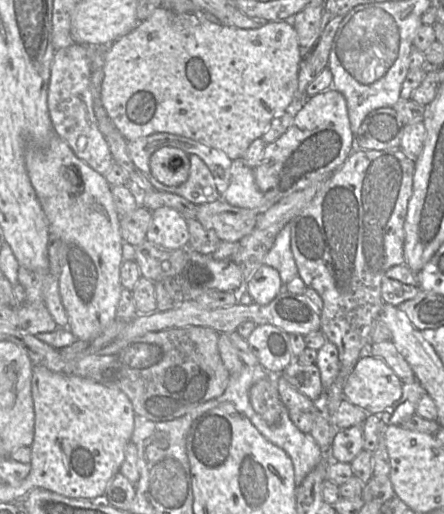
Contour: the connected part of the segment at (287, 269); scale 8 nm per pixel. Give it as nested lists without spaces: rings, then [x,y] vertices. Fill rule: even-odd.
[[[291,223],[279,232],[263,263],[275,268],[279,272],[284,285],[299,276],[291,251]]]

